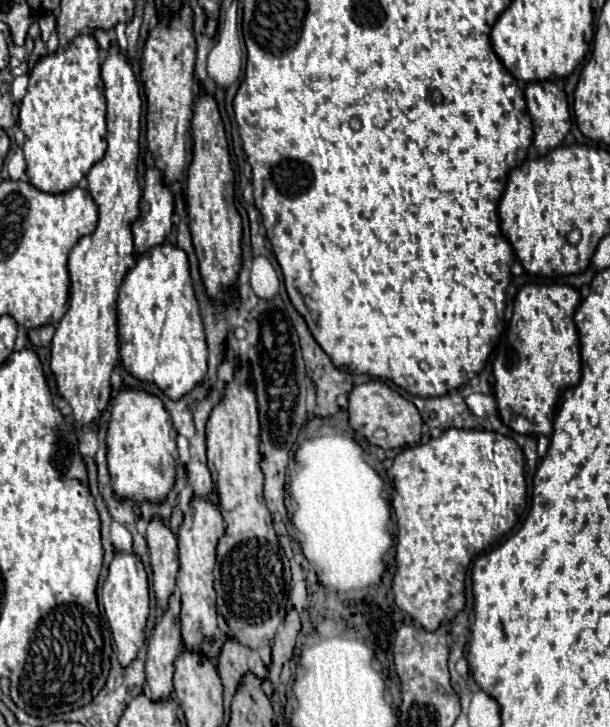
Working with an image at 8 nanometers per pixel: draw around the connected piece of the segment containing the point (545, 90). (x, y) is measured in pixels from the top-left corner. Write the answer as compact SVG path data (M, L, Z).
M550 80L530 82L524 90L528 114L534 126L534 146L540 152L548 152L552 144L560 144L570 132L570 110L566 92Z

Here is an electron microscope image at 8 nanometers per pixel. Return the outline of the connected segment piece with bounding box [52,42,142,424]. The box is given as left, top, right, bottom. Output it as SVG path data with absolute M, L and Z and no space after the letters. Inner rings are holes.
M116 42L110 44L108 56L102 64L102 80L104 80L104 96L108 104L108 148L102 160L98 160L86 180L88 190L92 198L98 204L98 226L92 234L82 236L78 244L72 248L68 258L68 270L70 270L70 306L64 318L56 326L56 334L52 338L52 372L58 382L60 394L70 402L74 410L74 418L78 424L88 422L100 422L106 406L110 402L110 374L116 364L118 356L118 332L116 332L116 292L122 284L122 278L126 272L136 264L138 254L132 244L132 222L140 216L140 184L136 174L138 164L138 138L140 138L140 114L142 114L142 100L140 100L140 88L134 76L134 70L130 66L130 60L126 54L122 54L120 46Z

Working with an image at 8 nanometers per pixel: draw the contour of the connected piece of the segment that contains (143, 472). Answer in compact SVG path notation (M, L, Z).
M120 390L118 398L112 402L106 446L110 484L118 500L150 504L162 504L166 500L166 496L174 488L176 468L180 464L176 450L176 432L158 396L142 390Z

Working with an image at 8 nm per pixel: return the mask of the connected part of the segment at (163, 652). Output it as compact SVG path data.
M172 596L168 610L162 620L156 624L146 654L146 686L150 700L168 700L174 694L172 676L174 676L174 660L182 654L182 638L180 638L180 598Z

